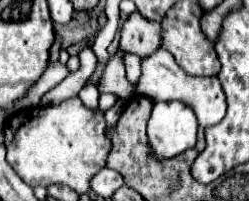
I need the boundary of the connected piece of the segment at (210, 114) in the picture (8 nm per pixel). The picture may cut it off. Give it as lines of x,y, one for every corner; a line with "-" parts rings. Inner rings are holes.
162,47
142,59
142,77
140,77
140,83
136,85
136,95
150,97
152,101
178,99
194,109
200,127
218,125
226,113
226,97
224,97
224,91
222,91
218,77
190,77
190,75
186,75
176,65
174,57
170,57
170,53

